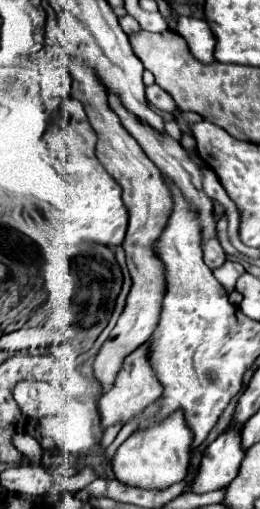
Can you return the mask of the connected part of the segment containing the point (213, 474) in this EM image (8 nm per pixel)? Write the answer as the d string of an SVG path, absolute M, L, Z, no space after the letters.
M230 427L210 443L202 453L202 463L192 481L194 493L210 493L228 487L238 475L244 451L240 449L240 433Z

